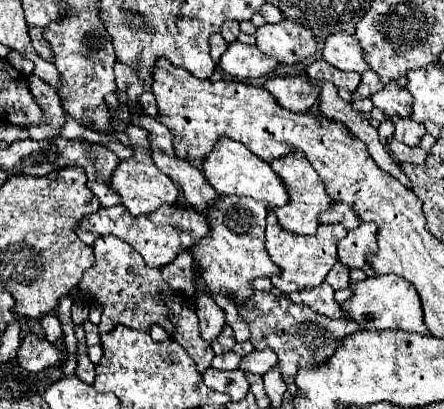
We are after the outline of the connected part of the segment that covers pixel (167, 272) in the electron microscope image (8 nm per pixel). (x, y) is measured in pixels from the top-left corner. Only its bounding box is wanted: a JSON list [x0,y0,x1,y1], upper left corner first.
[162,251,194,297]

